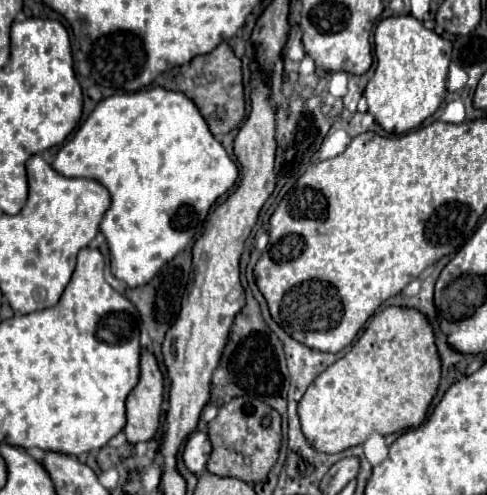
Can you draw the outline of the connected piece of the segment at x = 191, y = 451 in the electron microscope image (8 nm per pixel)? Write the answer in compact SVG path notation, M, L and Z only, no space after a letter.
M193 432L183 450L183 464L189 472L199 476L205 470L209 454L211 454L211 442L209 442L207 434Z

